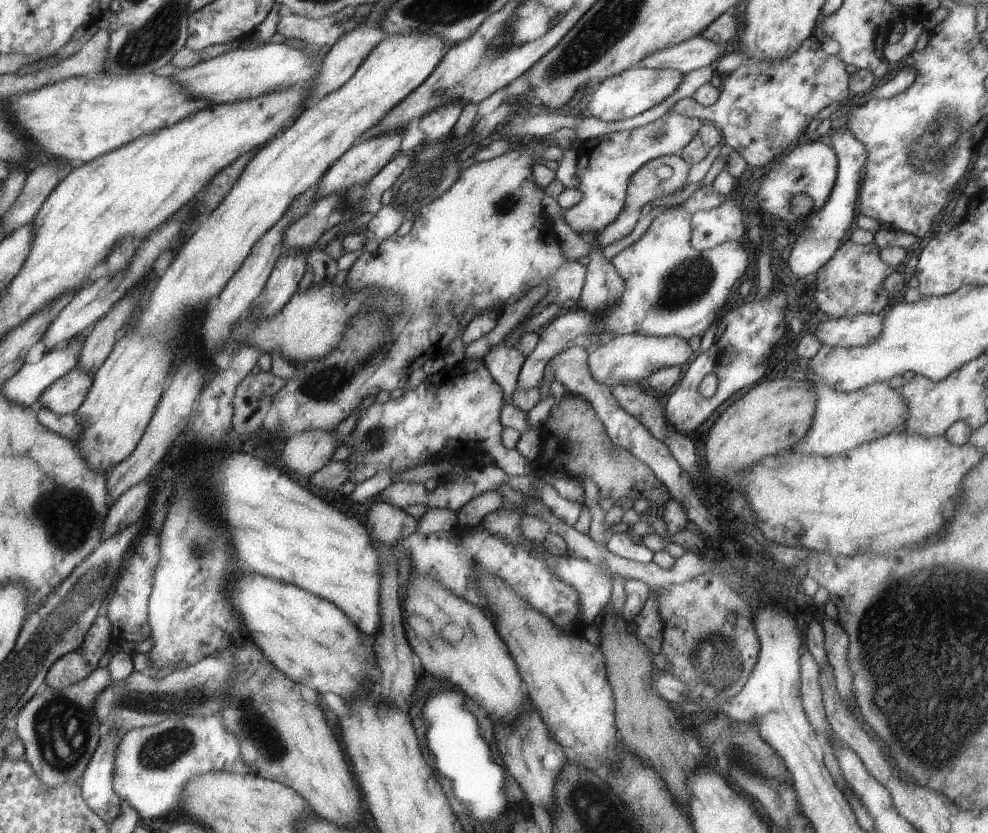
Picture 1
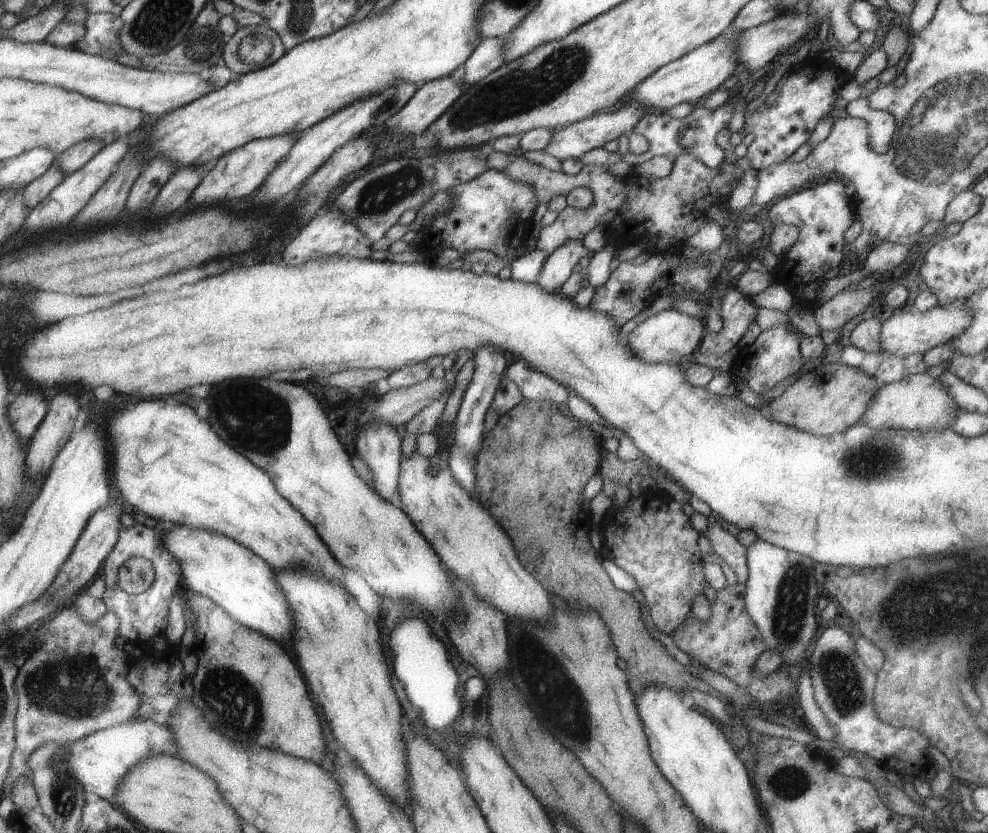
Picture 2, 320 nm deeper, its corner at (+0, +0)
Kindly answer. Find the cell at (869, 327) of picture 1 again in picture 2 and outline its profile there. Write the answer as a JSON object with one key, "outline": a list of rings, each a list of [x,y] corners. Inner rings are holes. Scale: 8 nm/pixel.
{"outline":[[[963,302],[941,307],[937,306],[926,311],[903,308],[885,319],[880,328],[880,345],[883,352],[890,355],[907,356],[913,353],[924,354],[934,346],[949,343],[972,324],[972,312]]]}

